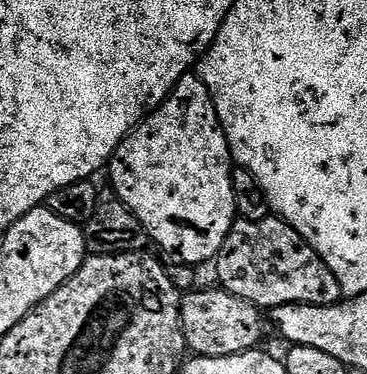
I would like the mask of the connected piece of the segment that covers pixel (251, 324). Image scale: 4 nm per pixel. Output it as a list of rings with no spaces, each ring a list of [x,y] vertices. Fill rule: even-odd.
[[[222,287],[203,289],[182,298],[181,319],[188,350],[197,357],[224,357],[249,351],[260,344],[263,321],[260,310]]]

